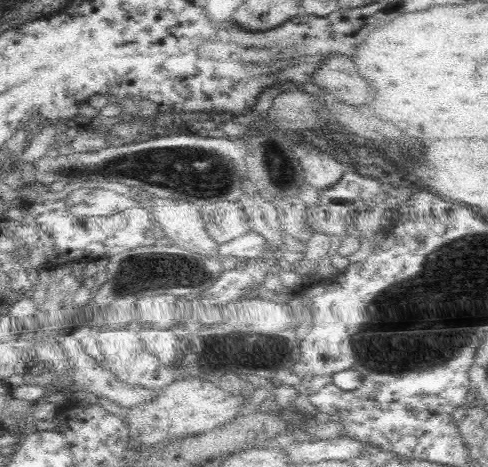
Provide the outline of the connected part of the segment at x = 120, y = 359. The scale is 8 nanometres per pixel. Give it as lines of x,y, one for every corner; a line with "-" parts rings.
128,323
118,328
107,328
96,334
96,339
101,346
104,366
111,369
118,379
127,385
160,390
177,379
171,367
165,366
145,346
140,333
128,329

